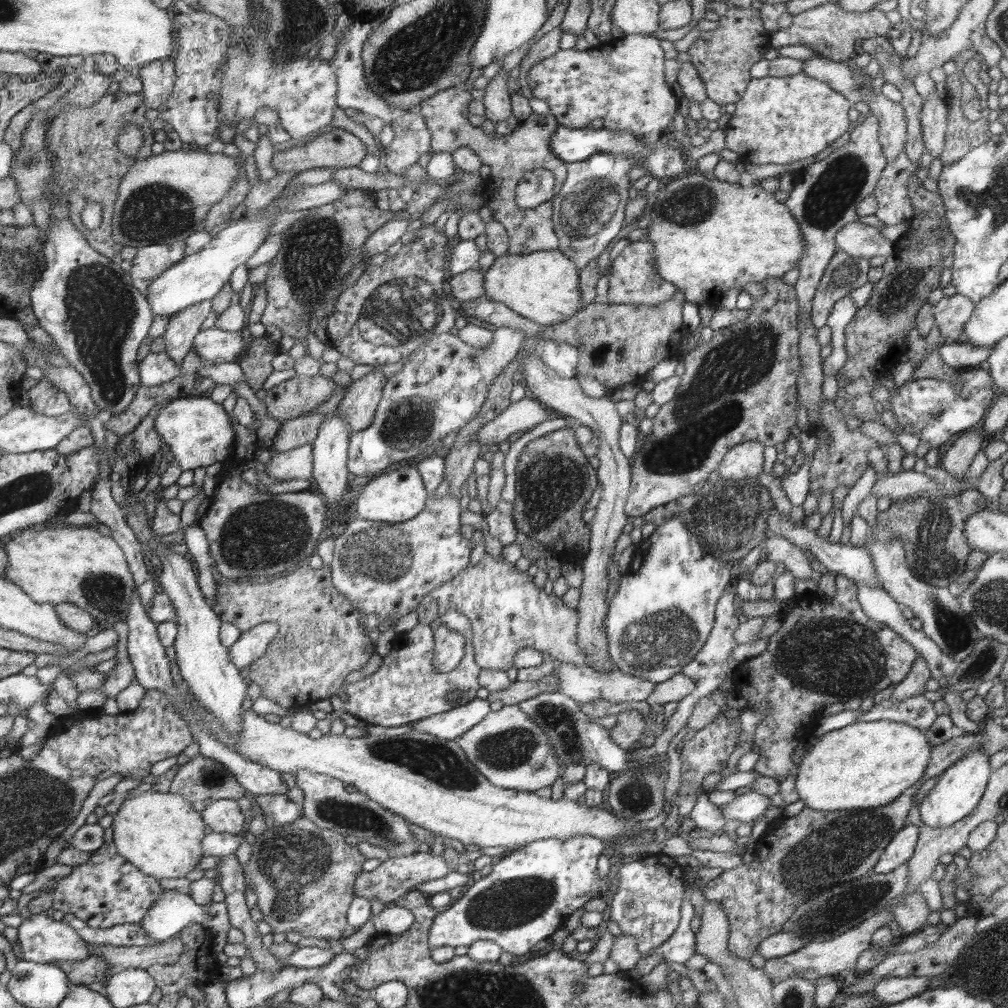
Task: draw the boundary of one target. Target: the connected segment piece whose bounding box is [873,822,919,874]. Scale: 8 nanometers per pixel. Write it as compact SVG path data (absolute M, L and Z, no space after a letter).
M907 823L905 829L894 834L894 838L886 846L881 860L874 865L874 872L878 874L892 873L898 866L906 864L916 852L918 840L918 826Z

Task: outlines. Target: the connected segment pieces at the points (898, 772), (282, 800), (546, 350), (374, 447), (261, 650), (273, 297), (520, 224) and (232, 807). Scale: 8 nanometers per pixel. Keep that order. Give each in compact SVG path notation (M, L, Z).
M878 720L827 732L807 751L798 764L796 792L806 808L834 812L868 810L897 800L929 770L932 747L918 728Z
M252 794L252 799L262 808L262 814L271 816L275 825L290 824L297 820L301 813L301 806L299 803L292 802L286 794Z
M548 340L541 345L538 355L561 379L577 376L581 356L577 347Z
M498 328L493 334L491 346L485 350L464 344L464 340L460 340L459 336L452 336L450 333L433 335L426 340L412 355L407 356L400 371L387 378L384 396L381 397L373 424L368 429L350 435L347 450L349 472L356 476L373 477L374 472L384 472L384 468L392 466L394 462L412 460L422 454L428 456L434 450L432 444L436 440L444 438L450 430L465 428L484 408L495 380L502 374L502 370L516 359L526 338L522 330Z
M262 622L261 625L242 632L240 639L229 649L230 658L239 669L250 666L266 652L278 631L276 623Z
M348 188L347 192L339 199L312 208L302 220L292 224L285 232L284 243L279 254L271 261L270 270L265 285L267 305L259 322L268 326L276 326L282 330L284 337L290 336L294 340L305 342L308 331L311 331L326 346L333 347L327 332L327 325L331 314L336 307L332 307L332 300L336 300L345 290L340 286L344 277L359 263L370 257L364 254L364 247L378 229L389 221L398 217L397 213L389 211L387 207L377 205L379 199L372 191L362 188Z
M458 86L436 93L416 106L431 132L430 149L434 153L453 153L462 146L470 147L472 152L482 159L482 164L491 168L480 195L484 198L484 206L492 211L494 220L500 222L507 231L509 254L524 255L542 250L560 249L560 240L553 228L553 203L549 201L535 208L522 209L515 202L515 191L521 173L527 170L535 168L550 170L555 176L555 194L559 193L565 183L568 163L554 154L550 147L550 136L560 125L556 117L552 113L546 115L531 113L528 119L518 124L512 134L496 133L494 137L490 137L481 127L474 127L468 121L468 105L471 100L471 93L466 87Z
M236 800L211 801L200 814L213 832L238 835L246 825L245 817Z

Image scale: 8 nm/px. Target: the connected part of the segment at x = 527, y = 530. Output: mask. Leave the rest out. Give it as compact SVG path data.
M571 427L554 430L530 441L517 463L517 495L510 509L516 530L524 532L530 539L538 540L547 549L558 552L576 550L578 554L574 554L574 558L578 558L578 563L589 553L590 536L588 526L580 518L580 512L599 483L596 469L588 464L586 457Z

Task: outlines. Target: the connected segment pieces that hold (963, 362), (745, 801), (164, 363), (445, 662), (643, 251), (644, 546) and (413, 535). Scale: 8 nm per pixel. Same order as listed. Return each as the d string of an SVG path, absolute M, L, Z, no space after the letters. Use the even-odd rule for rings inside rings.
M945 343L939 354L942 360L956 370L978 367L980 362L988 360L988 355L993 353L993 347L967 346L963 343Z
M756 791L740 794L732 801L721 807L720 817L726 821L735 820L744 824L753 824L761 814L771 816L774 811L770 807L772 802L768 796L756 793Z
M150 352L140 361L138 370L141 375L141 384L144 386L158 386L170 382L178 376L181 367L168 356L166 352Z
M440 619L432 624L436 635L436 652L433 662L436 670L450 673L456 669L465 655L465 638L462 634L450 630L440 622Z
M645 239L630 242L606 270L610 281L607 302L623 305L656 306L672 299L678 288L672 282L662 279L656 270L656 248Z
M672 518L636 545L628 571L621 576L618 590L609 603L607 639L617 674L658 685L679 674L705 648L714 624L716 602L725 596L724 590L732 582L728 568L732 563L716 560L706 547L700 550L700 541L680 518Z
M446 494L439 498L429 498L425 509L409 521L389 523L355 518L344 533L335 538L331 570L333 585L351 603L356 604L362 614L375 612L382 622L385 618L398 620L408 612L418 609L418 605L430 592L452 581L458 573L466 569L468 562L468 540L460 534L460 504L456 496Z

